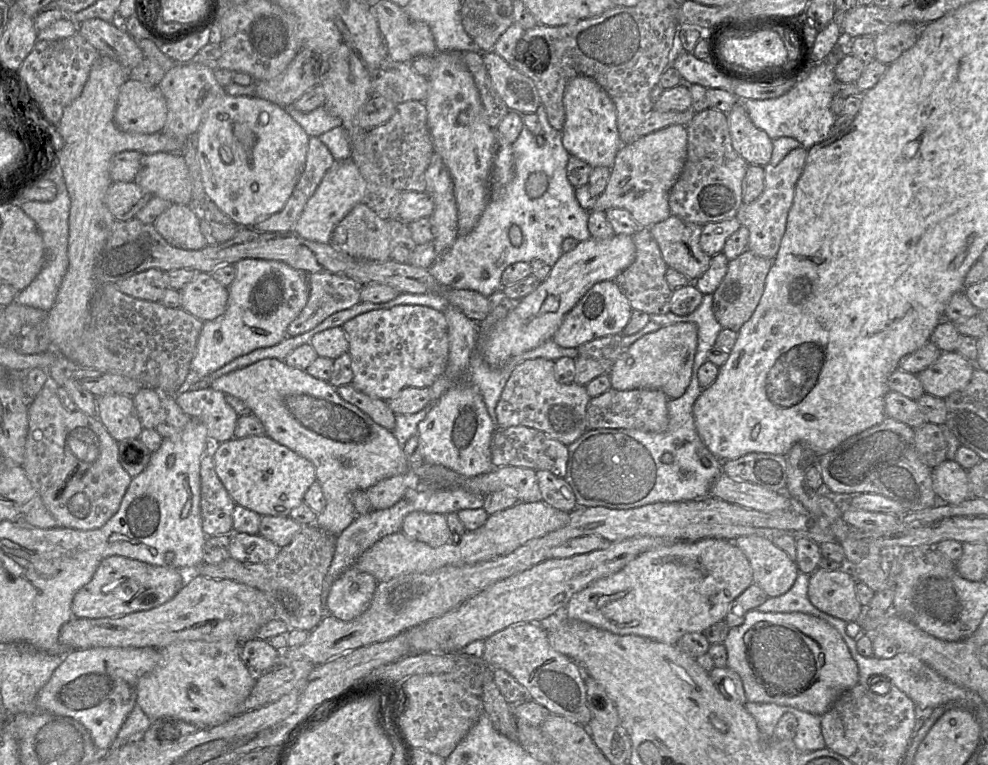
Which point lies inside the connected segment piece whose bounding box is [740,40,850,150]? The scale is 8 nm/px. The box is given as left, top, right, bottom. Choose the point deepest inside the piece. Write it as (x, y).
(804, 113)

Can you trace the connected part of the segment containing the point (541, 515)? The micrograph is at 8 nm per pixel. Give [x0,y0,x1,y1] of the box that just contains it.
[351,502,568,582]

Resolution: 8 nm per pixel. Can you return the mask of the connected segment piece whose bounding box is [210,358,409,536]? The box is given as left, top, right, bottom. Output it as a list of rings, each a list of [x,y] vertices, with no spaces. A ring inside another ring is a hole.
[[[267,358],[247,367],[232,371],[214,380],[210,387],[241,399],[263,424],[265,434],[277,443],[309,460],[315,467],[326,505],[317,515],[315,525],[340,535],[355,519],[356,510],[350,499],[352,492],[367,490],[379,481],[408,471],[409,463],[403,447],[392,431],[375,423],[358,407],[343,400],[329,381],[317,379],[305,370],[288,366],[285,361]]]

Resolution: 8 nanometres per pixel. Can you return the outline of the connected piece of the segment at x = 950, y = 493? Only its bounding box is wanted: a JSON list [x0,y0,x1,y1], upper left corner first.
[932,459,971,505]

